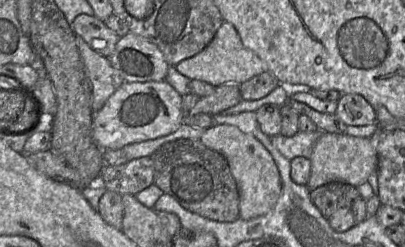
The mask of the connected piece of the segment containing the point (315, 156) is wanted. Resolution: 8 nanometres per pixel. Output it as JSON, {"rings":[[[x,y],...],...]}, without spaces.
{"rings":[[[326,131],[316,141],[310,160],[311,174],[306,184],[310,191],[333,181],[358,187],[367,182],[372,174],[376,174],[378,166],[377,152],[370,138]]]}

